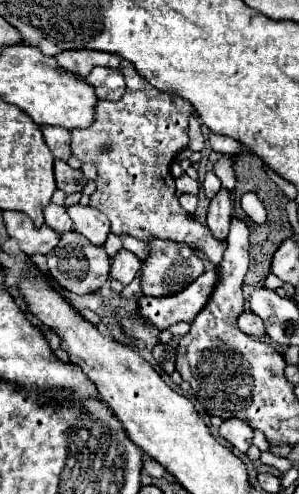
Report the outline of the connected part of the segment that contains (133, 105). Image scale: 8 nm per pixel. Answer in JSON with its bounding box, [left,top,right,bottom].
[56,50,226,266]

